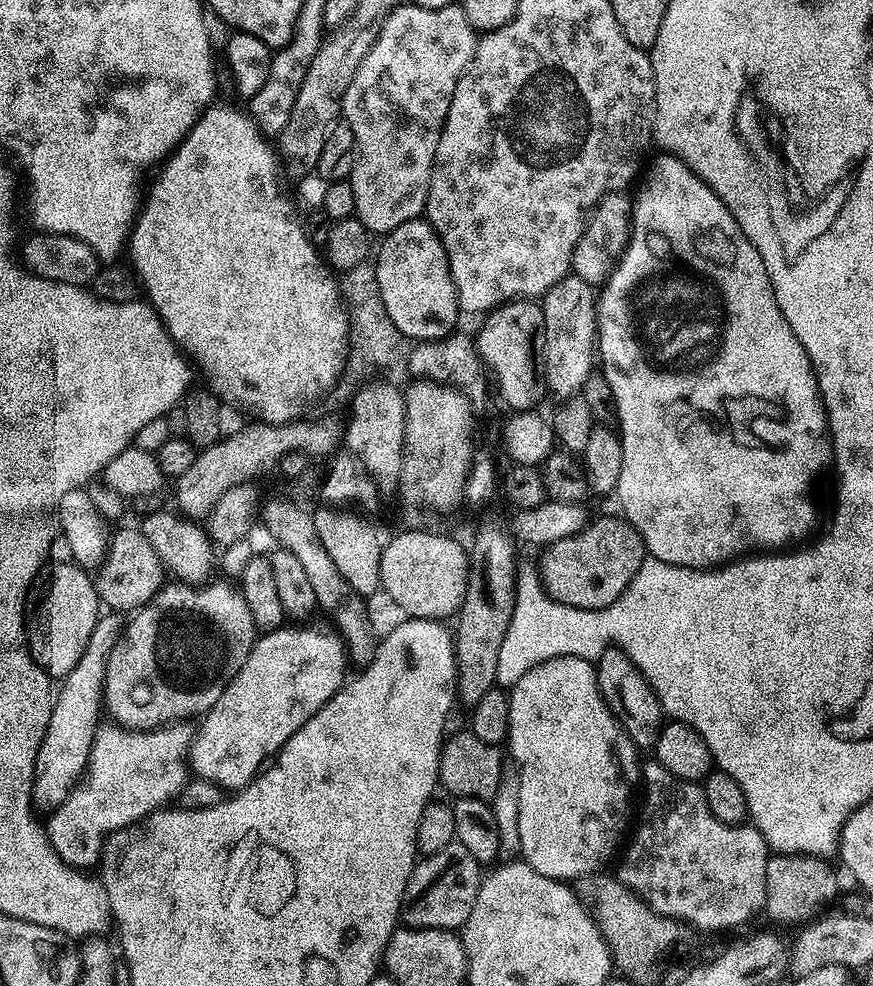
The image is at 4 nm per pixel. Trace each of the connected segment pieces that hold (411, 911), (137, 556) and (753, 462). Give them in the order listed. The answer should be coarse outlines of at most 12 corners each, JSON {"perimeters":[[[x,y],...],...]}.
{"perimeters":[[[454,842],[408,879],[399,923],[463,929],[482,865]],[[139,527],[111,533],[94,572],[105,609],[155,601],[166,567]],[[643,169],[599,289],[651,559],[811,530],[812,363],[734,214]]]}

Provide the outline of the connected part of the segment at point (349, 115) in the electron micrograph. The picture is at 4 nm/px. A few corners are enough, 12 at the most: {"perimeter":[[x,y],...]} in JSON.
{"perimeter":[[458,6],[388,13],[342,118],[355,219],[423,213],[477,29]]}

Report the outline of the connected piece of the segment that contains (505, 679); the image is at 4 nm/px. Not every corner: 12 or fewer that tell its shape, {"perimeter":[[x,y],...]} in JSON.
{"perimeter":[[517,567],[497,685],[552,658],[595,662],[613,645],[606,609],[553,600]]}

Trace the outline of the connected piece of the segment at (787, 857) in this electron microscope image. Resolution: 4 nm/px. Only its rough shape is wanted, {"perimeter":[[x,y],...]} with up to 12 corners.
{"perimeter":[[769,855],[763,911],[815,917],[840,892],[822,856]]}

